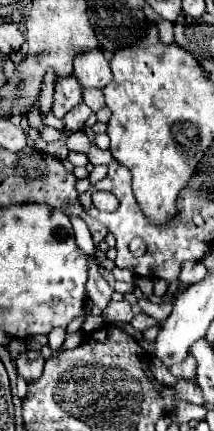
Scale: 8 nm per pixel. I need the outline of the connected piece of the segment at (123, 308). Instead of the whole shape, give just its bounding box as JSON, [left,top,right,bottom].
[101,300,133,324]

